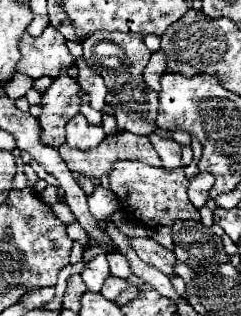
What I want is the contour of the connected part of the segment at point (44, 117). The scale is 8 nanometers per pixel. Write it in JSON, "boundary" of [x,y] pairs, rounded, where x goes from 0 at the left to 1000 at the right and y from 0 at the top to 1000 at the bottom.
{"boundary":[[[278,234],[245,241],[178,297],[178,361],[162,367],[170,449],[220,468],[270,456],[270,392],[328,354],[336,272]]]}

